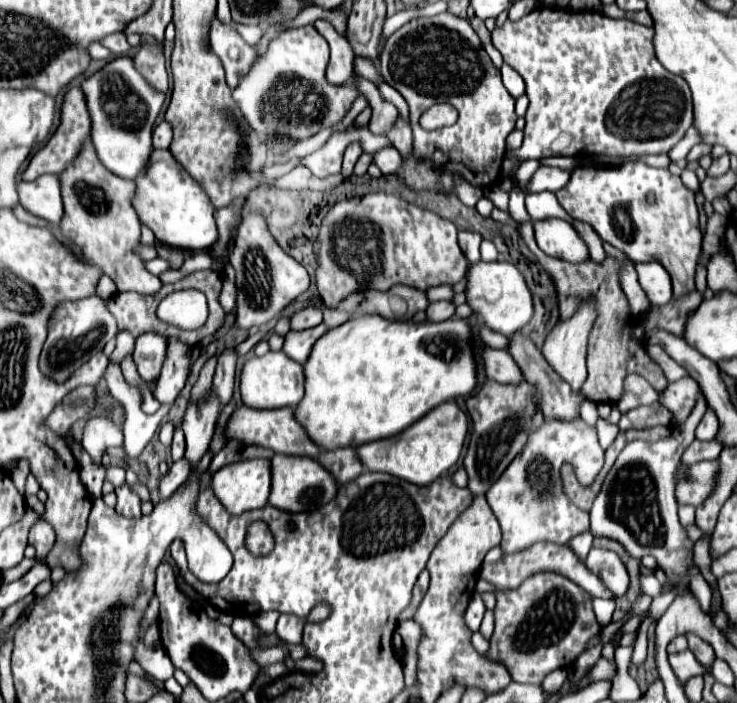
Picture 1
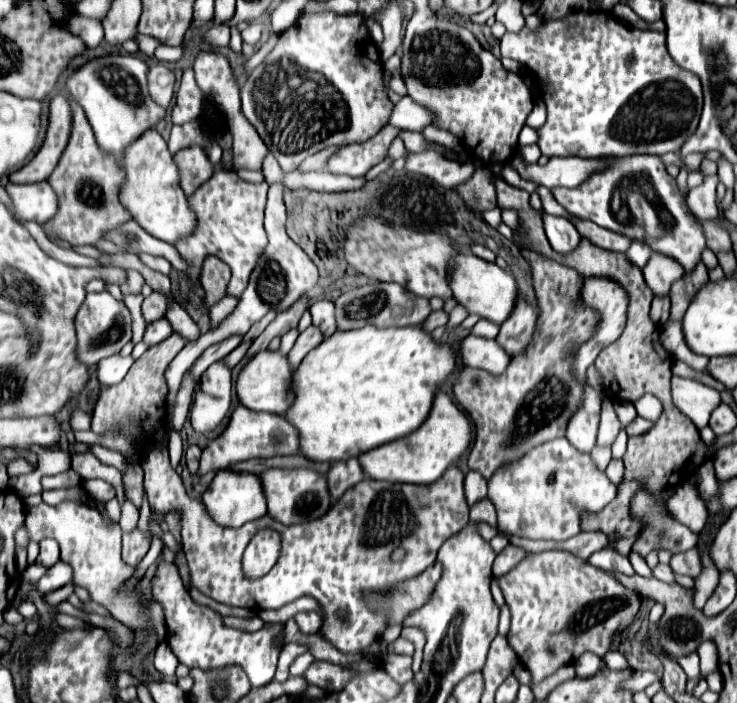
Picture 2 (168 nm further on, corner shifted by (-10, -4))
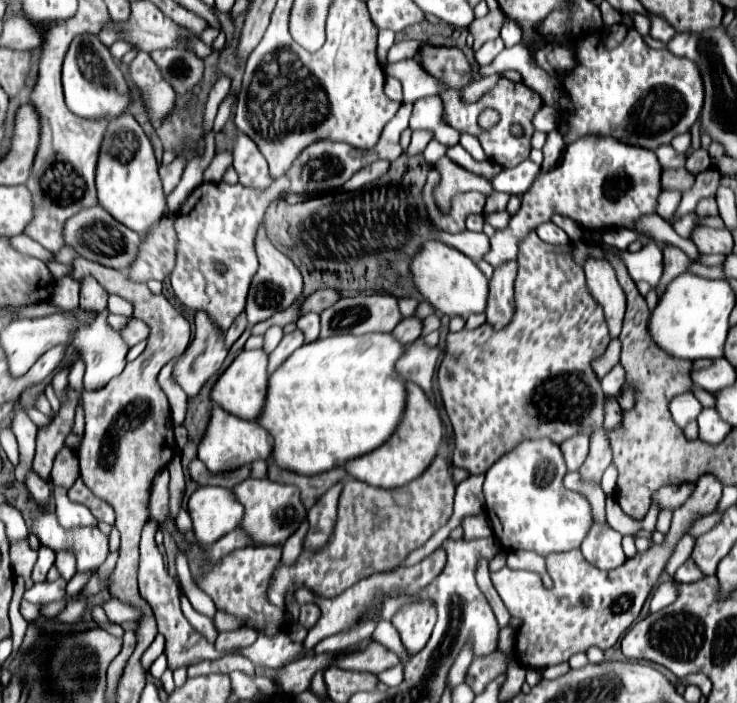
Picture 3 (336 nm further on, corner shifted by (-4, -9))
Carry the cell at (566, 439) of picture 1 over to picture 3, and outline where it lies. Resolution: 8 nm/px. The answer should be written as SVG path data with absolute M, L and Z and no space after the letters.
M534 439L534 441L522 441L516 445L510 453L502 455L488 471L484 481L484 497L486 497L486 513L492 523L492 531L500 545L506 551L534 551L542 557L550 553L564 553L578 549L582 539L588 533L588 527L592 523L590 503L584 495L576 491L568 491L562 485L562 477L566 475L566 465L562 461L562 451L556 443L550 439Z

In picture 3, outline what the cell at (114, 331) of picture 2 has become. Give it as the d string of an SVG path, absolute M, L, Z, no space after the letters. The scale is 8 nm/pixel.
M92 275L80 279L80 309L102 311L106 309L106 301L108 301L108 291Z

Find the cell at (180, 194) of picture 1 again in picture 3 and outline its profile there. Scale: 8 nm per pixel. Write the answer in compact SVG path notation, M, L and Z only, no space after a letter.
M128 111L110 119L108 123L98 153L96 189L98 189L98 203L116 221L136 231L138 235L148 233L148 229L152 229L168 213L166 195L162 193L162 181L158 175L158 163L150 139Z

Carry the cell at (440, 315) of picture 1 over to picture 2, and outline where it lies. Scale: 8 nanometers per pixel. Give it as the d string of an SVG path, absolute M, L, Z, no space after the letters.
M444 310L432 312L432 316L424 322L424 330L426 330L426 332L432 332L432 330L438 328L438 326L446 326L446 322L448 322L448 314L446 314Z

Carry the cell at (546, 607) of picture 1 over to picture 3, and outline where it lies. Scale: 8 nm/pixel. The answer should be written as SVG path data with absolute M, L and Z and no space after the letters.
M702 475L696 483L696 491L692 493L692 497L674 511L664 543L654 545L644 553L636 553L632 559L626 559L616 569L600 571L584 561L580 549L574 549L570 553L558 553L546 559L548 575L552 579L550 589L546 589L542 579L530 571L514 571L510 567L504 567L492 573L494 589L504 601L506 609L512 617L522 619L522 625L516 633L516 659L524 667L542 669L568 661L574 653L586 651L592 645L598 645L602 651L610 649L640 615L646 597L650 595L654 583L664 571L678 541L698 519L716 511L720 497L720 481L716 481L716 477L712 475Z

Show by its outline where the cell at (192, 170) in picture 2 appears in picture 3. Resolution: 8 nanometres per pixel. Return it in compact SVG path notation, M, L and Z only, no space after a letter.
M174 159L170 165L160 165L158 173L160 173L160 179L162 179L164 195L170 195L174 191L174 187L178 185L178 181L182 177L184 167L186 167L186 161L184 159Z

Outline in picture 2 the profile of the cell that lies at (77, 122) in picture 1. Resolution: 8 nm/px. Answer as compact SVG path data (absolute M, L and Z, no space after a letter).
M56 94L50 100L50 126L42 148L24 168L10 174L10 180L16 184L34 184L48 180L48 176L60 162L60 156L70 140L70 132L72 132L70 100L64 94Z

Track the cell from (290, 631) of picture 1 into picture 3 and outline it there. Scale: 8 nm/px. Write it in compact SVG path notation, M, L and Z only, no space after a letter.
M306 603L306 605L300 607L298 623L300 623L302 627L310 629L310 627L318 621L318 617L320 617L320 609L318 609L318 605L314 605L314 603Z

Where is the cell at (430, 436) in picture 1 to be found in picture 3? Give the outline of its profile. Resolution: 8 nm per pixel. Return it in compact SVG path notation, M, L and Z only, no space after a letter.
M406 381L406 409L396 431L390 435L386 445L380 445L378 449L362 457L350 459L346 463L346 473L374 487L384 487L384 489L402 487L424 473L424 469L436 457L440 441L442 441L442 419L438 409L430 403L430 399L422 393L418 385Z

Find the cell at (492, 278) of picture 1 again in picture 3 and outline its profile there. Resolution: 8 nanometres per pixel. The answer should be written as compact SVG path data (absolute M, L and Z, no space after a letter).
M426 241L420 251L412 257L410 275L418 293L440 313L468 317L470 313L484 313L488 299L488 279L464 253L440 241Z

